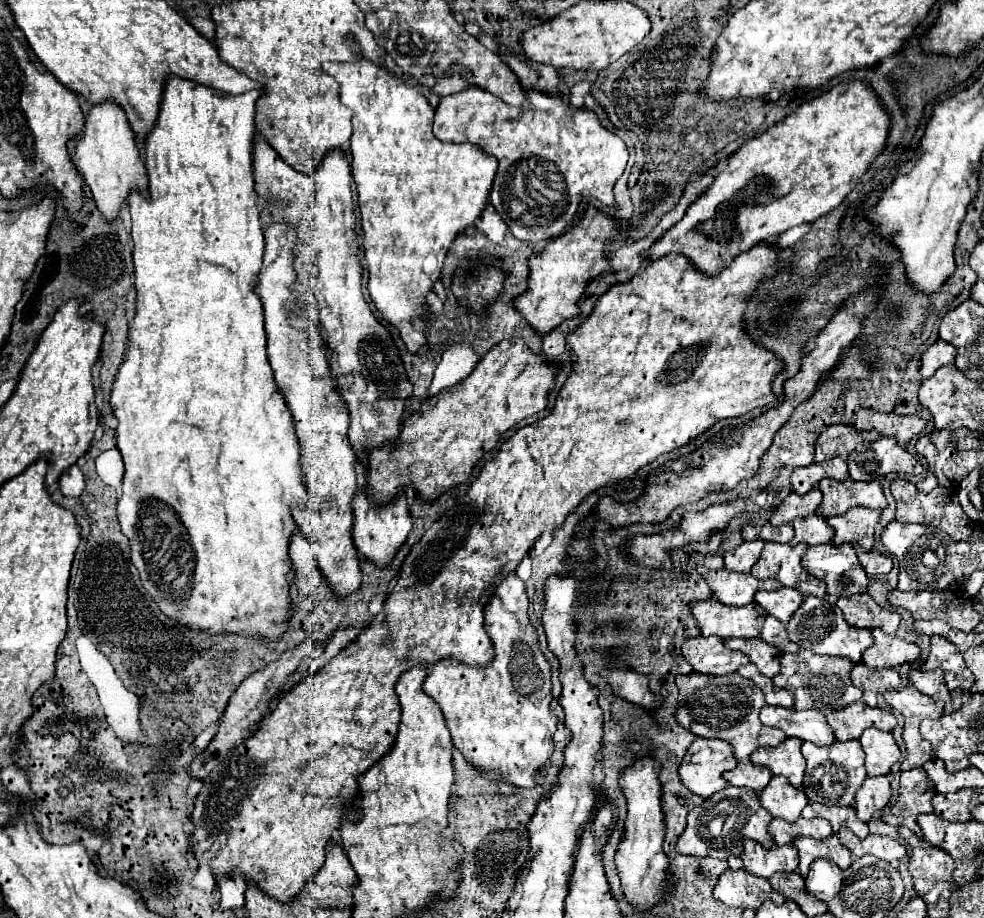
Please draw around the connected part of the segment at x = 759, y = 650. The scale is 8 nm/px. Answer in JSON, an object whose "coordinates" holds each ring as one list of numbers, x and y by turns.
{"coordinates":[[732,637,732,639,726,639,724,645,728,649,746,653,750,657,750,661,758,667,758,671,766,677,774,677,774,675,780,673,782,651,768,645,760,637,754,637,754,639,736,639,736,637]]}

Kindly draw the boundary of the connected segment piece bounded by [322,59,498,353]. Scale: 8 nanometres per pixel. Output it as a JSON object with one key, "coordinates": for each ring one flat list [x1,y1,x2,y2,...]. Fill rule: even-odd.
{"coordinates":[[358,59,354,65,350,63,324,63,322,69,332,75,338,85,340,85,340,103,350,107,354,111,354,117,352,117,352,125,354,125,354,135,350,139,350,149,352,149,352,177,354,177,354,183,356,183,356,189,358,189,358,203,360,203,360,211,362,211,362,247,364,247,364,253,366,253,366,261,368,261,368,273,370,273,370,279,368,279,368,293,370,293,370,299,374,301,378,313,388,321,392,323,398,331,400,331,400,337,408,349,408,353,418,353,420,349,424,349,428,345,428,337,426,333,422,331,416,331,412,327,412,321,414,319,422,319,422,315,428,311,428,303,426,303,426,295,432,291,432,285,438,281,440,273,442,273,442,265,444,265,444,259,446,259,446,253,452,245,452,241,466,233,468,229,472,229,478,221,478,217,482,215,486,203,488,203,488,197,490,197,490,191,492,191,492,183,494,183,494,175,496,175,496,169,498,169,498,161,494,157,488,157,486,153,480,153,480,149,476,149,476,145,456,145,456,143,442,143,434,137,432,133,432,117,434,117,434,109,430,107,430,103,426,101,426,97,422,97,416,87,408,85,404,81,404,77,396,75,396,73,390,73,388,69,382,69,382,67,376,67,372,65,370,61,366,59]]}

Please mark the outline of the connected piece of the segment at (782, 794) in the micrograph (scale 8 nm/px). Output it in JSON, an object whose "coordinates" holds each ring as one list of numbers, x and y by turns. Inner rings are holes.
{"coordinates":[[772,777,770,783,758,793,760,805,778,819,784,819,788,823,796,821,802,813,802,809,808,805,808,799,800,789,792,789,784,777]]}

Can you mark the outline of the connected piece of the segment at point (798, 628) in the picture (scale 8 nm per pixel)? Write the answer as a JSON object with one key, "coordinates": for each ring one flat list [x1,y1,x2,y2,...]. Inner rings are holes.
{"coordinates":[[806,597,804,605,792,615,792,621,786,625,788,639,798,643,804,649,812,649,814,653,820,655,836,655,836,657,846,657,852,663,862,661,864,649,872,645,872,633,868,629,852,629,846,621,840,609,836,605,820,599,820,597]]}

